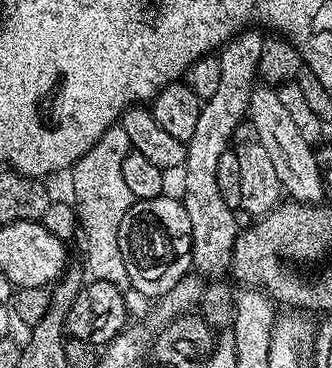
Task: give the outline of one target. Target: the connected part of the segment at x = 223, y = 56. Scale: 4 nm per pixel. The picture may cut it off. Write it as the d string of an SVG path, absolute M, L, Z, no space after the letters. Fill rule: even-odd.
M256 29L237 32L219 50L217 59L221 78L217 91L201 106L197 128L186 144L187 157L182 168L182 193L180 200L189 214L192 245L192 265L201 276L220 275L232 265L232 250L239 235L235 210L222 199L217 183L218 158L228 150L236 127L247 116L249 98L256 76L265 36ZM257 31L257 32L256 32ZM260 33L260 34L259 34ZM200 271L201 272L200 272Z

